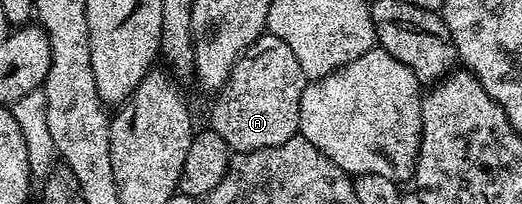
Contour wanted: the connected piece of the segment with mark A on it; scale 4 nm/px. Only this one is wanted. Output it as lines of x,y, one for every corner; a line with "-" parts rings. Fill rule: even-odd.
264,34
252,46
248,46
242,57
230,68
230,76
222,88
217,89
214,105
210,108
209,127
234,152
251,152
268,146
280,146
288,142
288,138
299,135
298,119
300,118
300,98
306,88
308,77
302,72
300,62
296,62
296,54
292,54
288,42
275,36

